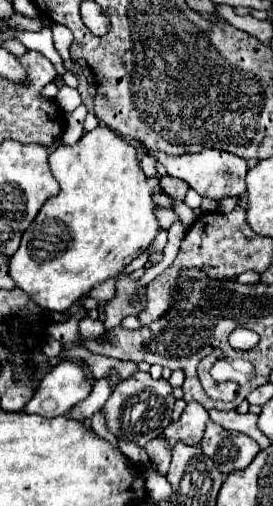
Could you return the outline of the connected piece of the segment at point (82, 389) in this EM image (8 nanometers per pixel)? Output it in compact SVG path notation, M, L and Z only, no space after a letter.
M64 360L42 378L40 388L34 392L24 410L44 418L64 416L70 408L88 398L92 386L92 378L86 376L76 360Z

